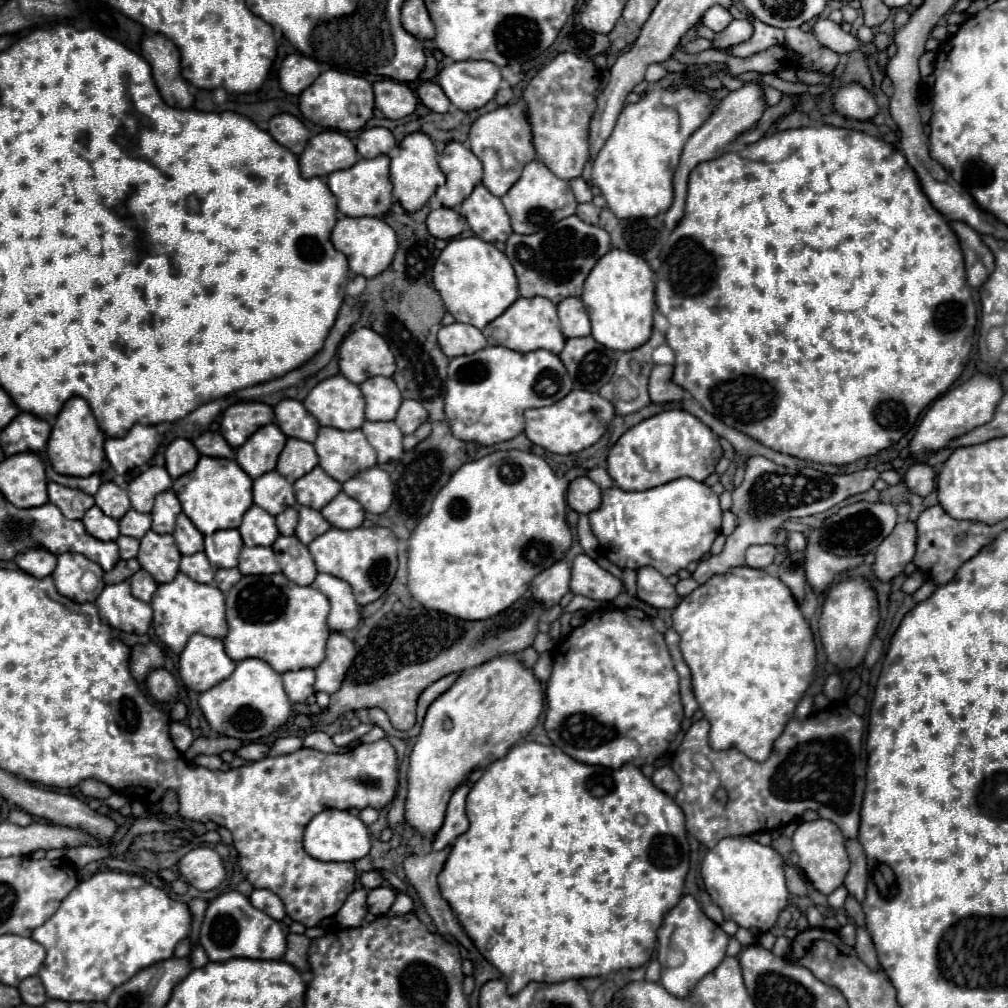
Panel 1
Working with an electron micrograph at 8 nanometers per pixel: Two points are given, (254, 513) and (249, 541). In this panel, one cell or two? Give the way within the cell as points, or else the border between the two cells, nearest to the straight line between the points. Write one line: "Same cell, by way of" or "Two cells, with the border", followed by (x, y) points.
Same cell, by way of (247, 523), (248, 540)

